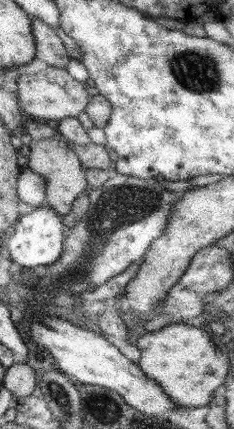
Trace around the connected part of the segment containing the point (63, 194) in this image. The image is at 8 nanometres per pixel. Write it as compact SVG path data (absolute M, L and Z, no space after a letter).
M42 139L42 141L31 141L30 152L27 156L27 168L43 179L44 205L52 208L62 218L68 216L72 211L74 198L85 189L84 168L81 166L78 156L70 151L70 147L60 139Z

